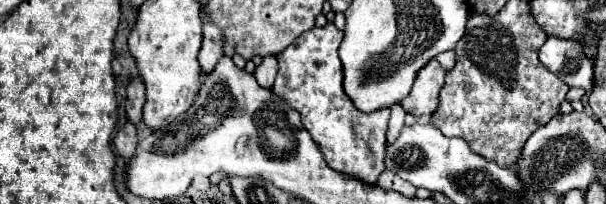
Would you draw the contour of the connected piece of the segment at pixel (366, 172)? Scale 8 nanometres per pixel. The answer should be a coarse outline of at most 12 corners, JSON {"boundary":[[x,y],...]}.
{"boundary":[[343,30],[277,54],[273,84],[329,166],[373,184],[389,108],[343,90]]}

